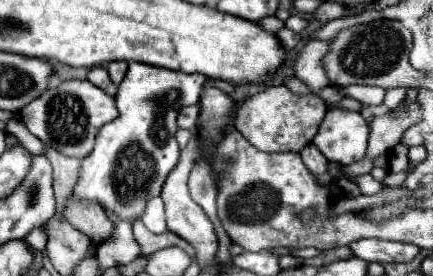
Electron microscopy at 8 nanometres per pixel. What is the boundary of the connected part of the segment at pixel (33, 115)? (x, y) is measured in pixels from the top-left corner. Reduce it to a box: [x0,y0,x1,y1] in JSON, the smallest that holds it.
[21,80,117,158]

